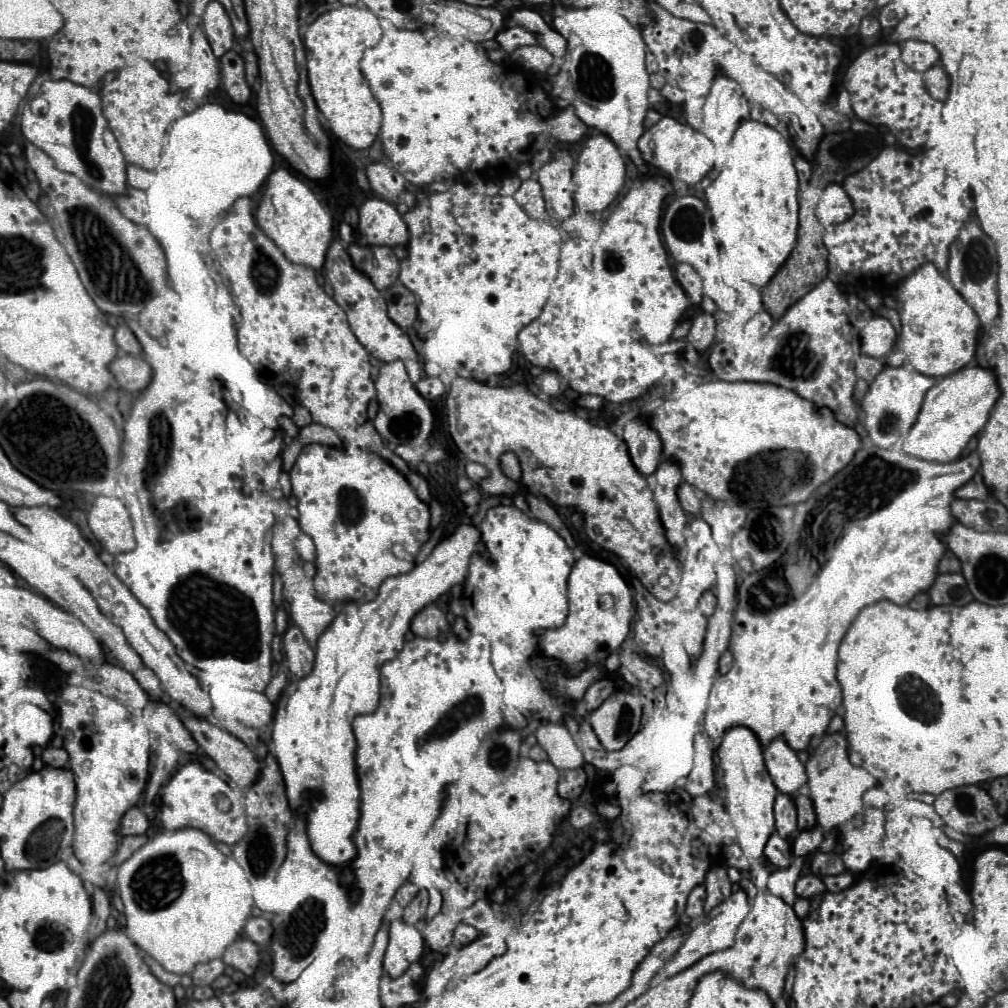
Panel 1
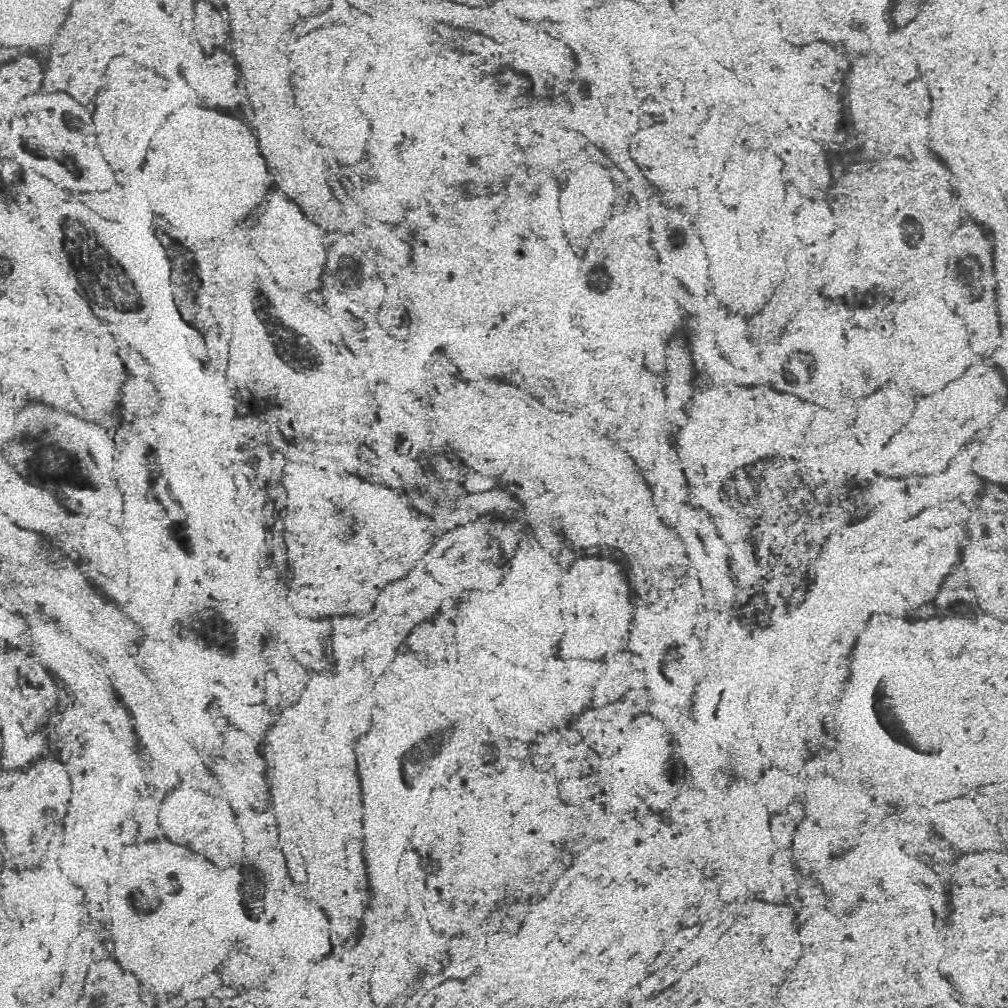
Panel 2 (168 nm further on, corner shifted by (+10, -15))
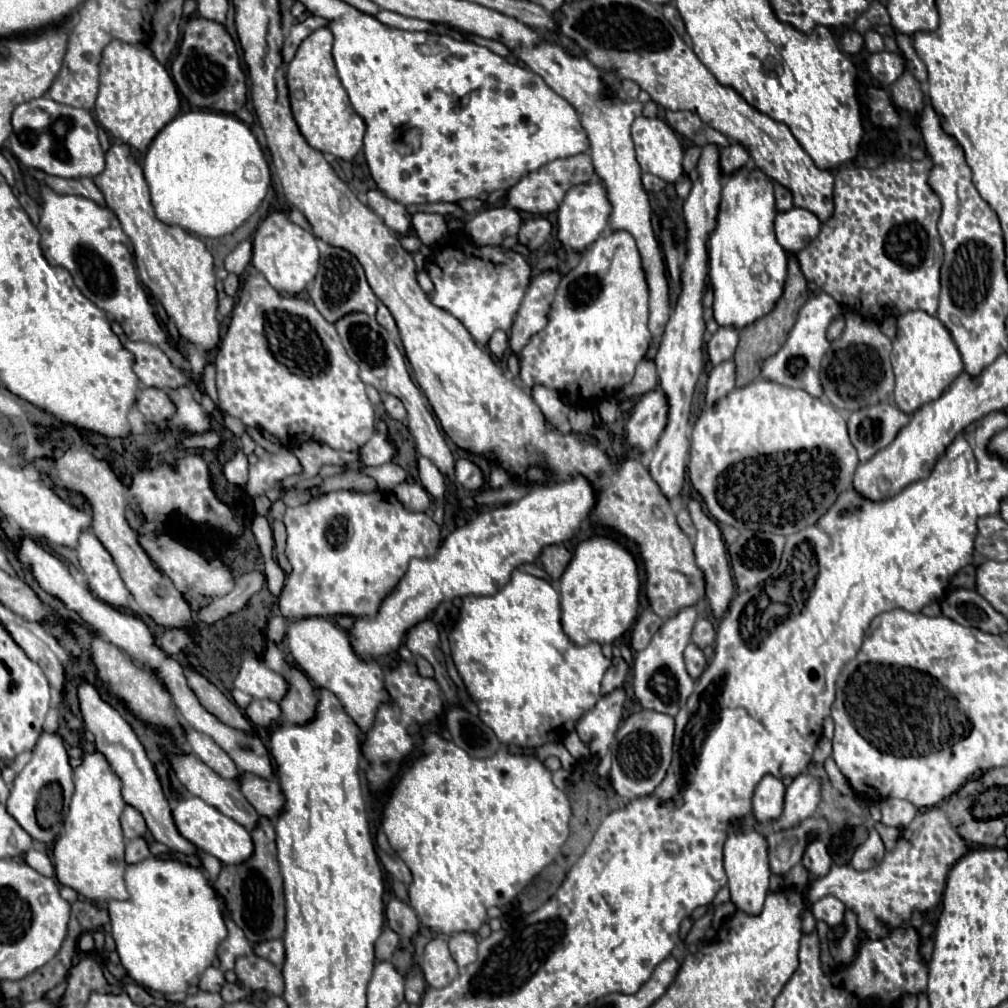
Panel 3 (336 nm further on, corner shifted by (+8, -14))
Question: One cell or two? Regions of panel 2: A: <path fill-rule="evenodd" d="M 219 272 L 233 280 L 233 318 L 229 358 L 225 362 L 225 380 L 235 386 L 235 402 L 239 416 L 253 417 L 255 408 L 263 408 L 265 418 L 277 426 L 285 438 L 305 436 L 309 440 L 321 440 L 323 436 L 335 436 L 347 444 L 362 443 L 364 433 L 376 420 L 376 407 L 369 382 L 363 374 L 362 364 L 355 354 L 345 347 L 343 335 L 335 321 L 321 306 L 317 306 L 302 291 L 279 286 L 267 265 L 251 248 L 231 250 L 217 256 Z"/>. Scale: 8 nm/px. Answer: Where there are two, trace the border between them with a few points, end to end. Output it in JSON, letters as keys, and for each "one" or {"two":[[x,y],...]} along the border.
{"A":"one"}

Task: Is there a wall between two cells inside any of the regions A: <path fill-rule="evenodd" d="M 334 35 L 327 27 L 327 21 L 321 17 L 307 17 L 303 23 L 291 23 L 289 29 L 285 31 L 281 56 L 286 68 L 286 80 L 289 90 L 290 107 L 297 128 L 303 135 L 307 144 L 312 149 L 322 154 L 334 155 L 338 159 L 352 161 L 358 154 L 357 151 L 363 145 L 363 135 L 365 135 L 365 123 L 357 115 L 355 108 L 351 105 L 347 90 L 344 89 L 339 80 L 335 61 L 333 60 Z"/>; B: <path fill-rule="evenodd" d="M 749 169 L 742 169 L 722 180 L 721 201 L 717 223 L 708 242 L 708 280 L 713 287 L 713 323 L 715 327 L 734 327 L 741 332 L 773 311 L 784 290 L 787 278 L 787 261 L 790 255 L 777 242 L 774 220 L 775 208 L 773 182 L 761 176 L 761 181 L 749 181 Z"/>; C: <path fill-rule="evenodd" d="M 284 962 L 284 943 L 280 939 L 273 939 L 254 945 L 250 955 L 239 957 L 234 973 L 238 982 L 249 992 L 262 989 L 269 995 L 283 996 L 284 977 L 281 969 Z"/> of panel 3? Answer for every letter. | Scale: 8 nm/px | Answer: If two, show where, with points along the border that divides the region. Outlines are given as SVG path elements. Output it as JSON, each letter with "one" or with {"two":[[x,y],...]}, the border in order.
{"A":{"two":[[326,26],[320,26],[313,30],[298,45],[292,58],[285,65]]},"B":"one","C":{"two":[[252,951],[270,960],[280,969]]}}

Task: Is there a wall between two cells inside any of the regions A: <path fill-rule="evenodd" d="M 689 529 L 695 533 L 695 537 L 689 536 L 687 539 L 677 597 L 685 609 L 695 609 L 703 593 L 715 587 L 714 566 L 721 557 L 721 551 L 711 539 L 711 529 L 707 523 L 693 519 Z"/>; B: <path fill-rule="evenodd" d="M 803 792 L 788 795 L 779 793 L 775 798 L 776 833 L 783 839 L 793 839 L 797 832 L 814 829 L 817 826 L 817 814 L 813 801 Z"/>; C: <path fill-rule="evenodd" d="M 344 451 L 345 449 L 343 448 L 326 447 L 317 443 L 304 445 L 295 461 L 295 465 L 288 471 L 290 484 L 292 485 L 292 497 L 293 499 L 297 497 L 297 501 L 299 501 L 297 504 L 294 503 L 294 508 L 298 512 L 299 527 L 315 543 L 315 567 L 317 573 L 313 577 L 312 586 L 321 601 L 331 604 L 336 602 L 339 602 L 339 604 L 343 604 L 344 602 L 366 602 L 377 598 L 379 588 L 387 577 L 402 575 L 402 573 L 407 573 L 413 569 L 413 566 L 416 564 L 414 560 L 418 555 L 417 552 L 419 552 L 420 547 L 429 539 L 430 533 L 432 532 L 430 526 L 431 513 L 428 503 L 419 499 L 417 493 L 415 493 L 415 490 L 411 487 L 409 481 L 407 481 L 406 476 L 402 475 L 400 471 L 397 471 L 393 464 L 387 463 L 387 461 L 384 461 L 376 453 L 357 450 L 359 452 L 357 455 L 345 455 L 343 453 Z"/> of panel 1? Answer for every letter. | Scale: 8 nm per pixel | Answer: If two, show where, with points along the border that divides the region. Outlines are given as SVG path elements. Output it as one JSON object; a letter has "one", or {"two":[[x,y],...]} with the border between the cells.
{"A":"one","B":{"two":[[794,795],[793,800],[797,814],[798,831]]},"C":"one"}

